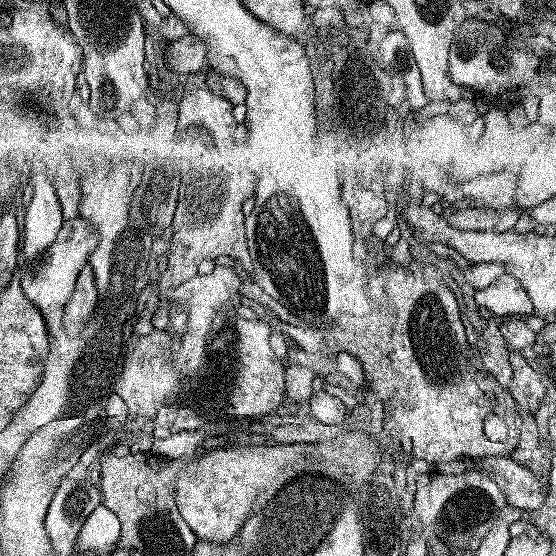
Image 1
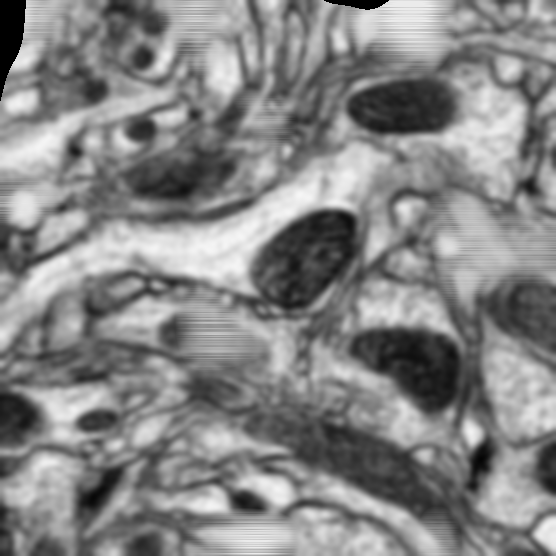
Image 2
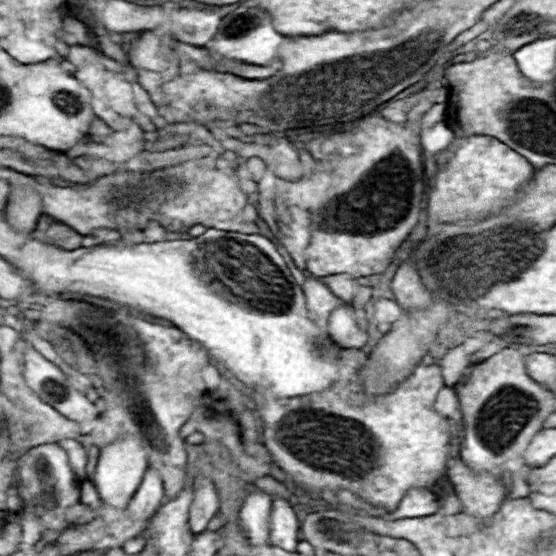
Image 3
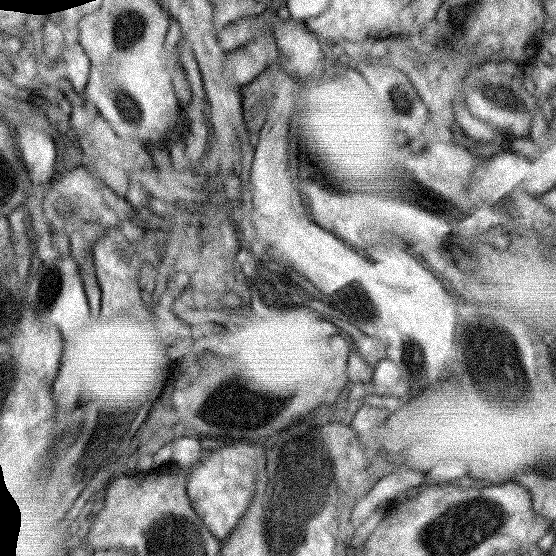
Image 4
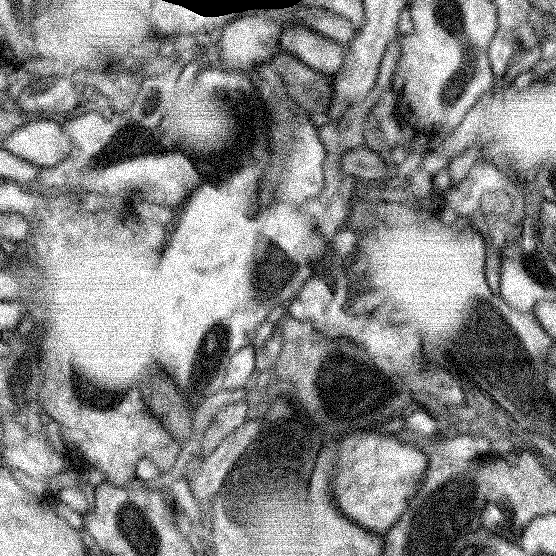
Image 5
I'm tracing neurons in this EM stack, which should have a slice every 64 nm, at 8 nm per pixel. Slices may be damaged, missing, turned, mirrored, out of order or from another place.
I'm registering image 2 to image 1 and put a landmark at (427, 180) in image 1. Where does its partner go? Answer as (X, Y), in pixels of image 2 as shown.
(256, 110)

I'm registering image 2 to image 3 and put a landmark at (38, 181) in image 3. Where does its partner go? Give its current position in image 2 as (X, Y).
(76, 347)

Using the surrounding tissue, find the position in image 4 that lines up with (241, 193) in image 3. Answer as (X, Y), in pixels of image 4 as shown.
(207, 296)

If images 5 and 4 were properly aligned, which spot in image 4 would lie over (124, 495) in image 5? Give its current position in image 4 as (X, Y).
(487, 493)

